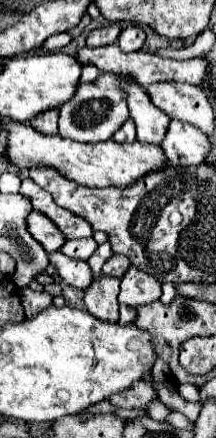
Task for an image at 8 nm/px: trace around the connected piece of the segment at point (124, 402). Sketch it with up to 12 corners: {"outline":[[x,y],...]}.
{"outline":[[136,382],[130,390],[110,396],[118,408],[148,408],[156,398],[148,382]]}

